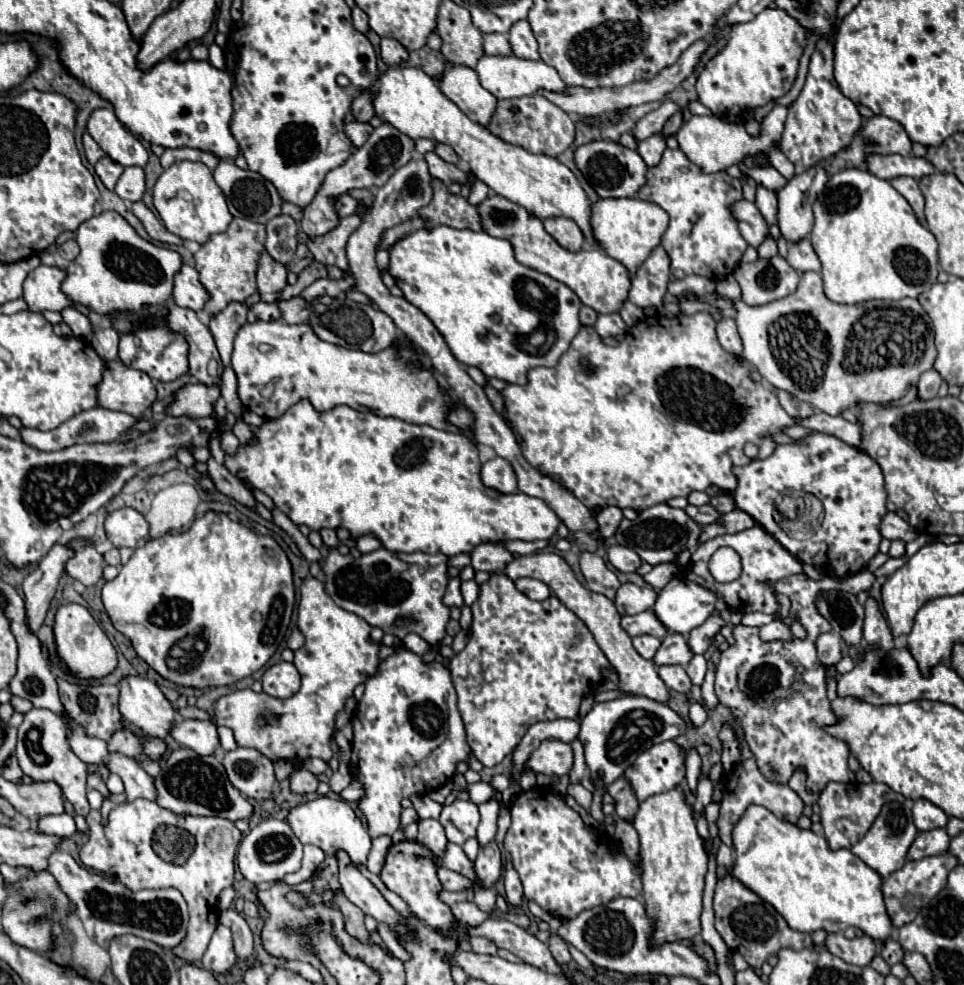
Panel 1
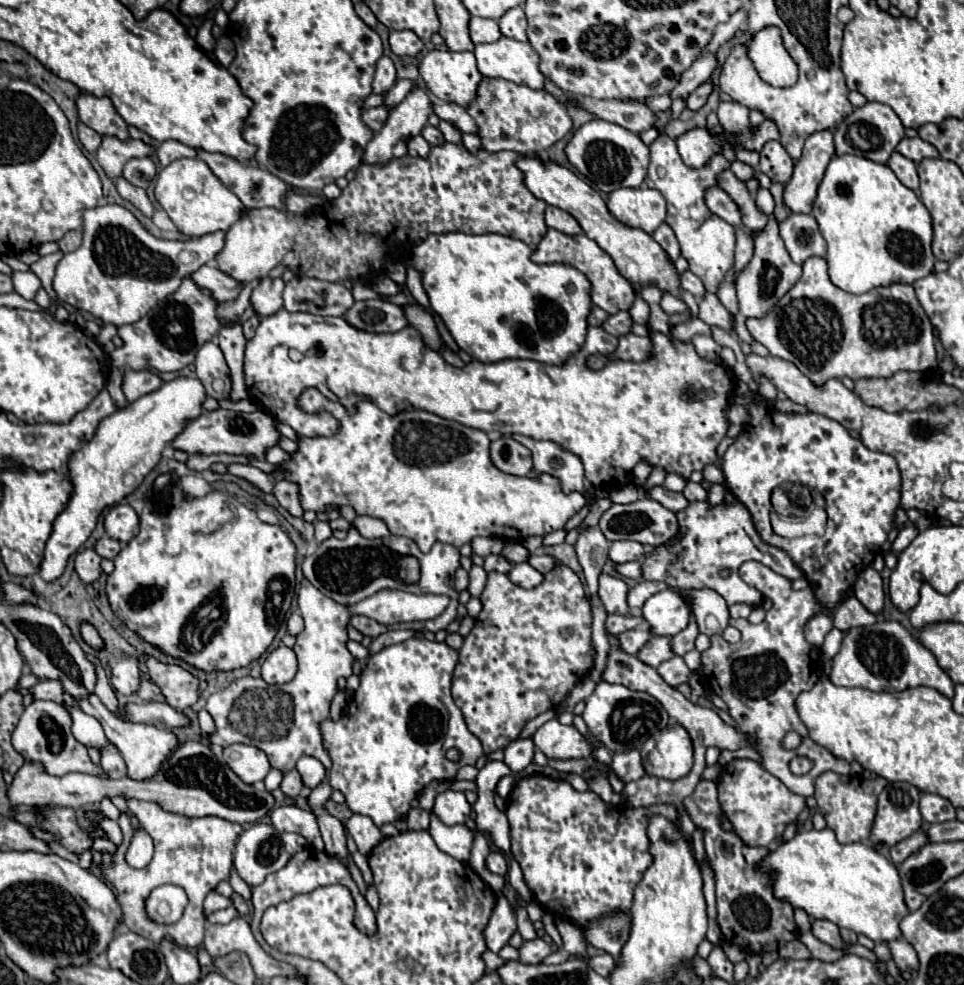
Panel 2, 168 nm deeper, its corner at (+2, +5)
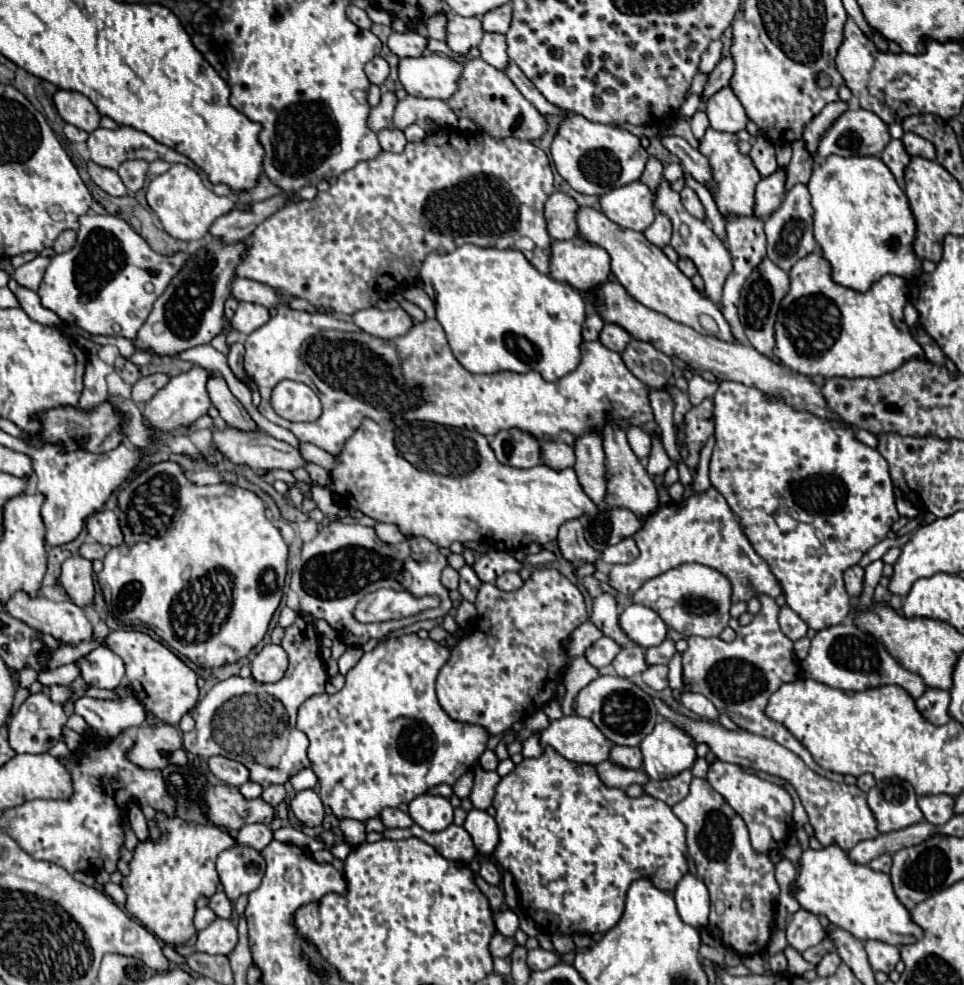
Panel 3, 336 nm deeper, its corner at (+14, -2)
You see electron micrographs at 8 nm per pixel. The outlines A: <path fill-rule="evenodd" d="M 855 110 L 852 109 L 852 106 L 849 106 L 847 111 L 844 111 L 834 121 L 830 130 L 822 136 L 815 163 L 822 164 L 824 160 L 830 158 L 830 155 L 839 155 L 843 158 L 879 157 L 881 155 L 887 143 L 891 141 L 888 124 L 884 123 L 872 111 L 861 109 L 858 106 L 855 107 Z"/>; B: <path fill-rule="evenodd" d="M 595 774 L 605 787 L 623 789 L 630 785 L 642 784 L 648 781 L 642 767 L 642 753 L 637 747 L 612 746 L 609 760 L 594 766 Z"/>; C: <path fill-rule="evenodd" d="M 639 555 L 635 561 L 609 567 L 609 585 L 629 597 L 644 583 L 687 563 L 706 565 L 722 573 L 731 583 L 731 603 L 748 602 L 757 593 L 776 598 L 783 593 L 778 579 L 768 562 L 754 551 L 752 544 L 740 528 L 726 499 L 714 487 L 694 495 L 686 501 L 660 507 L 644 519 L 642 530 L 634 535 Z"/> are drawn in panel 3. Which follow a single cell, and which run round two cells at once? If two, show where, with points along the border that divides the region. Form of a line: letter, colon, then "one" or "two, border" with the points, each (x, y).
A: one
B: two, border (608, 760), (623, 768), (640, 770)
C: one

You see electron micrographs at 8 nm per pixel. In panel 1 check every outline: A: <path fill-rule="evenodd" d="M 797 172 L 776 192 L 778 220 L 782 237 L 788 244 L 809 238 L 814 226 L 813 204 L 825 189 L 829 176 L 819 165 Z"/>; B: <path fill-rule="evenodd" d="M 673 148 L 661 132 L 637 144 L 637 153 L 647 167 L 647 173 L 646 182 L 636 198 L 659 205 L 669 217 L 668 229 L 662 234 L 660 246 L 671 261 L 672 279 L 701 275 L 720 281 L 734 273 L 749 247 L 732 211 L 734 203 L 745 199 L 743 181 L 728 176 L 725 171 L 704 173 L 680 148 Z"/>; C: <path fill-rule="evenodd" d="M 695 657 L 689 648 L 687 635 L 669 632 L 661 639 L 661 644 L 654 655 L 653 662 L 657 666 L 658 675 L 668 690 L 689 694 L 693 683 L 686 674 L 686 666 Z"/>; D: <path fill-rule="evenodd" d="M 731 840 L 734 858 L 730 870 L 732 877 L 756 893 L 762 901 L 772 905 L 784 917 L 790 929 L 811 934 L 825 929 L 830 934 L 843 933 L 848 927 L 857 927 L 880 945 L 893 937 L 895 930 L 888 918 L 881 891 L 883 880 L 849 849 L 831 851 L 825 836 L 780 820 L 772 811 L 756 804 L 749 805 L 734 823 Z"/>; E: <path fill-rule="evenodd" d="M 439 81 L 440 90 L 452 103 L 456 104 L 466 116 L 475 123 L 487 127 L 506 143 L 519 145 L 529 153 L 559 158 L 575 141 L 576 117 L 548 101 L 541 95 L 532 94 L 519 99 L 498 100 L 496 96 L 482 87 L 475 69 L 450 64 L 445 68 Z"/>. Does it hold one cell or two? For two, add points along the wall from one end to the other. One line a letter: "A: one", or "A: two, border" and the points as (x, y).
A: one
B: two, border (669, 146), (662, 152), (660, 160), (654, 166), (647, 168)
C: two, border (657, 666), (660, 664), (677, 663), (684, 667)
D: one
E: two, border (499, 100), (493, 113), (487, 126)

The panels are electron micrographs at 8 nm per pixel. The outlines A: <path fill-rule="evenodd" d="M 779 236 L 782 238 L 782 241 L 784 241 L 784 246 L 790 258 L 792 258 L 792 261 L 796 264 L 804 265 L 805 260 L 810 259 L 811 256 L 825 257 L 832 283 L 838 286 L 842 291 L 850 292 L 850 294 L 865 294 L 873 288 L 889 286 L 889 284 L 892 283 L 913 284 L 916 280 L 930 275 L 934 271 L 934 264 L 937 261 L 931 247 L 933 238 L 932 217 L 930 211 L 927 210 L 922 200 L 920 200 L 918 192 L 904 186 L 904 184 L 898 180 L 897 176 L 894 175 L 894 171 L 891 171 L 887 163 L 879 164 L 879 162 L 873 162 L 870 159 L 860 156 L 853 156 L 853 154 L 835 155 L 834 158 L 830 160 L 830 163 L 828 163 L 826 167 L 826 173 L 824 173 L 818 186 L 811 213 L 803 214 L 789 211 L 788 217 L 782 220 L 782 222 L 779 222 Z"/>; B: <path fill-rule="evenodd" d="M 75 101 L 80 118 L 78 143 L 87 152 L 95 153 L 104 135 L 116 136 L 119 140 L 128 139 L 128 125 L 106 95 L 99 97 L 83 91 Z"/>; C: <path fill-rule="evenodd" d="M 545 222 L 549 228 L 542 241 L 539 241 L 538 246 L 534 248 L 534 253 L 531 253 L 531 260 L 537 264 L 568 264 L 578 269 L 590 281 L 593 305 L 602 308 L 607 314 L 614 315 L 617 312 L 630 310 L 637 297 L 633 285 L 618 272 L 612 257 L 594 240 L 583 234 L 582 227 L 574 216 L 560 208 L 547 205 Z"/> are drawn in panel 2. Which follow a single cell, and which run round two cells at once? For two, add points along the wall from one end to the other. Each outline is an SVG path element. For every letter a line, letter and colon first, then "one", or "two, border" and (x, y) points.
A: two, border (810, 213), (817, 222), (819, 232), (825, 240), (825, 256)
B: two, border (80, 121), (92, 127), (101, 136)
C: two, border (549, 227), (554, 227), (568, 234), (582, 233)

